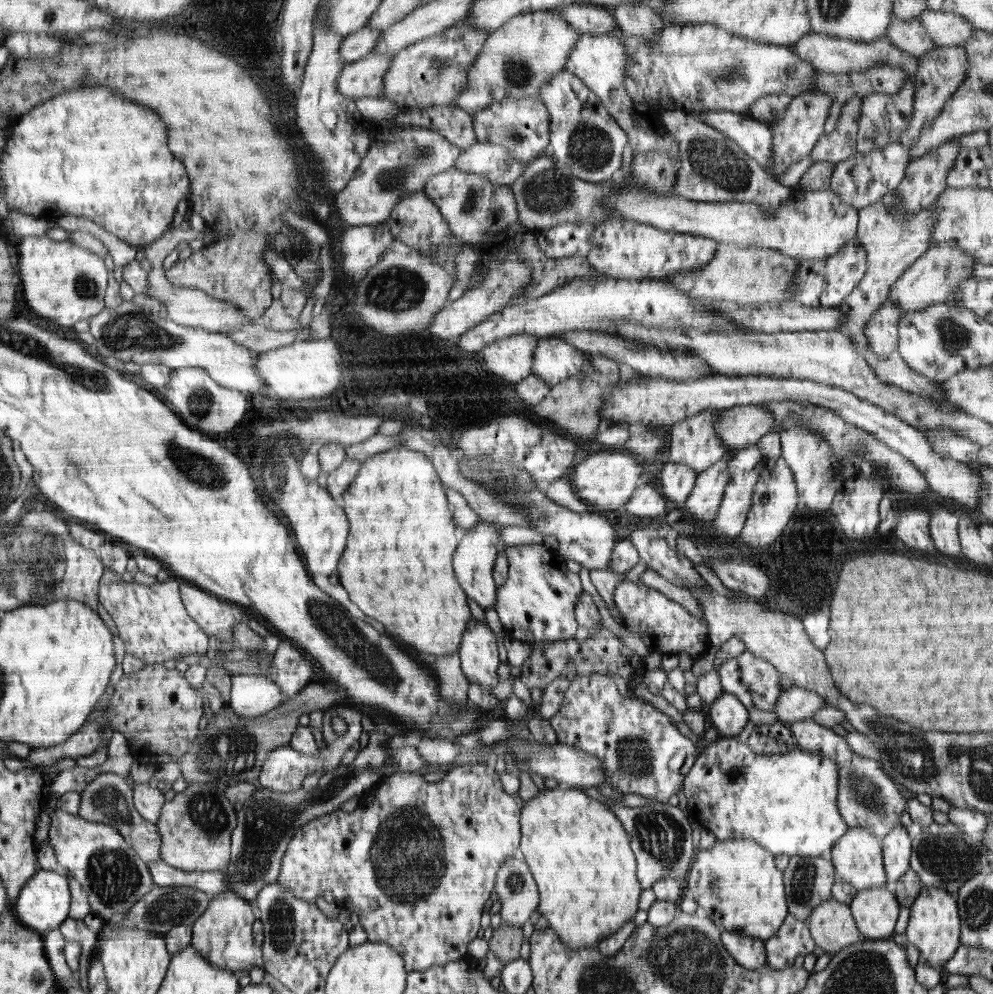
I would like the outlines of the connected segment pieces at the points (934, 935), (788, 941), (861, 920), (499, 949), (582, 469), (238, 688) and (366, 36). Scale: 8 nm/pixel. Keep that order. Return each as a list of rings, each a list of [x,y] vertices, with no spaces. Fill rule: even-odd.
[[[923,887],[909,909],[906,938],[910,944],[914,944],[918,948],[919,956],[926,960],[928,966],[939,971],[944,969],[944,964],[954,956],[956,949],[961,946],[961,926],[956,898],[940,888]]]
[[[788,914],[779,933],[766,942],[766,948],[767,966],[782,970],[792,967],[798,956],[812,954],[816,944],[809,932],[809,924]]]
[[[890,886],[857,891],[849,907],[858,931],[866,940],[885,940],[895,935],[901,905]]]
[[[502,920],[500,926],[494,930],[492,939],[489,941],[489,950],[500,958],[500,962],[505,965],[513,960],[520,959],[522,943],[522,928],[514,928],[514,926],[510,926],[510,924],[506,924]]]
[[[609,449],[580,462],[574,467],[574,474],[570,474],[568,478],[572,480],[578,498],[591,505],[596,512],[598,508],[618,510],[618,508],[623,508],[632,497],[632,493],[636,492],[636,482],[642,474],[642,465],[642,461],[636,461],[623,449]]]
[[[262,675],[232,677],[232,690],[227,706],[243,718],[261,717],[271,711],[279,711],[282,702],[275,682]]]
[[[366,26],[345,36],[340,43],[340,56],[344,63],[356,62],[359,58],[374,52],[376,43],[380,41],[380,33],[382,30],[372,30]]]

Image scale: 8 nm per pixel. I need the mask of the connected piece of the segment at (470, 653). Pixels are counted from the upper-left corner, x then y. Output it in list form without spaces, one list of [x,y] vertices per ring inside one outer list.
[[[468,620],[463,642],[458,650],[463,676],[469,683],[492,691],[499,684],[500,656],[496,648],[496,636],[485,620]]]

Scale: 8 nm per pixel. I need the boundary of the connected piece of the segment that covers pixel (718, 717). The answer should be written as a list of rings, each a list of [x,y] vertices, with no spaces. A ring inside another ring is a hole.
[[[729,693],[712,702],[709,713],[720,737],[737,737],[751,720],[747,707]]]

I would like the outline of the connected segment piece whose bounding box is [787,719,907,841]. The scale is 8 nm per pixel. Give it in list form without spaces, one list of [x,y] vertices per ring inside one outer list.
[[[812,719],[787,725],[796,739],[797,748],[826,755],[836,762],[839,780],[837,807],[849,828],[866,828],[882,841],[892,828],[901,824],[900,817],[906,810],[907,800],[896,788],[896,783],[890,779],[890,775],[884,771],[882,761],[854,753],[840,734],[835,734],[833,730],[817,724]]]

